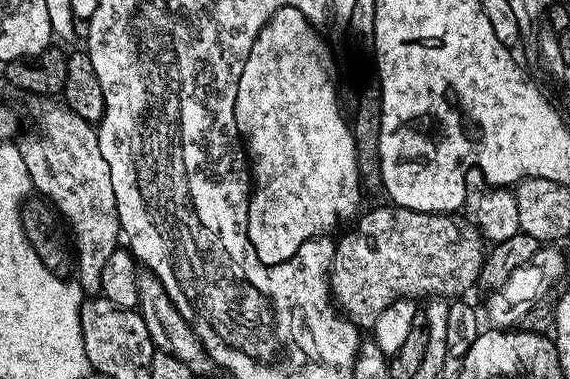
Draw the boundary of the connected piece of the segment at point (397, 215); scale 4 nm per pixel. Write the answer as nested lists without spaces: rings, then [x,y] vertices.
[[[394,203],[386,204],[380,209],[371,209],[368,213],[366,210],[350,226],[351,234],[338,238],[332,259],[331,296],[349,320],[360,327],[374,326],[377,315],[381,315],[381,311],[385,311],[385,307],[394,301],[420,299],[419,297],[458,298],[471,284],[474,286],[478,282],[479,268],[483,266],[485,241],[470,224],[458,225],[454,221],[456,218],[446,213],[418,213],[412,209],[402,209]]]

